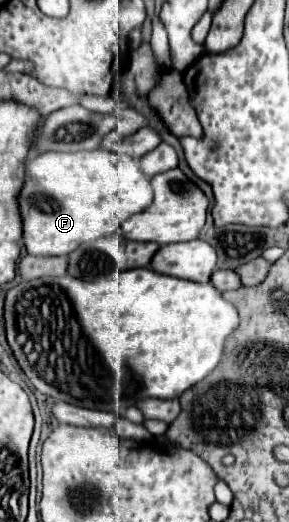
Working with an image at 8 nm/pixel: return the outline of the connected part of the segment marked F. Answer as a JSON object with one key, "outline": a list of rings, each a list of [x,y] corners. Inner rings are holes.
{"outline":[[[97,148],[79,152],[45,152],[25,162],[25,184],[17,196],[19,212],[23,218],[23,244],[31,256],[63,256],[71,254],[81,242],[103,238],[119,230],[119,194],[121,180],[117,172],[119,154]]]}

